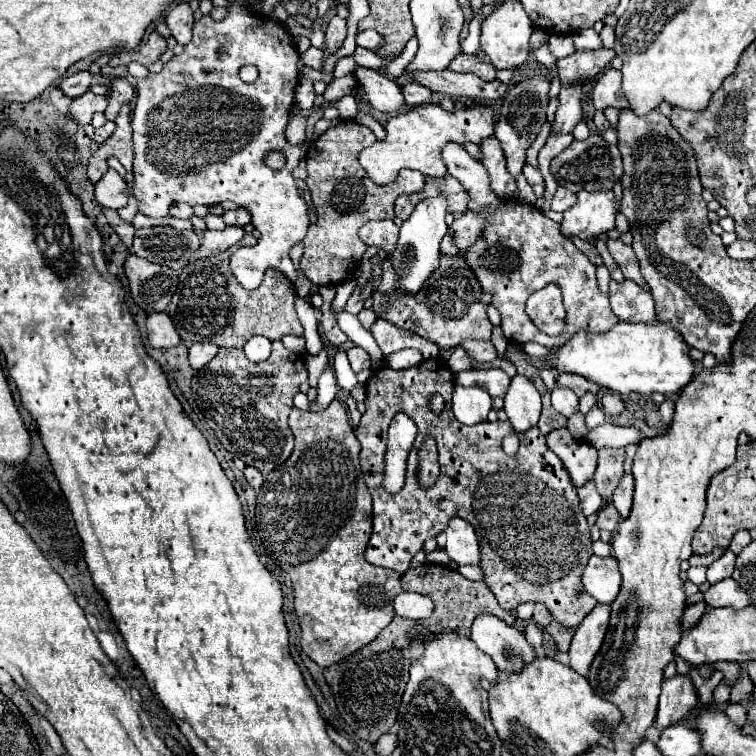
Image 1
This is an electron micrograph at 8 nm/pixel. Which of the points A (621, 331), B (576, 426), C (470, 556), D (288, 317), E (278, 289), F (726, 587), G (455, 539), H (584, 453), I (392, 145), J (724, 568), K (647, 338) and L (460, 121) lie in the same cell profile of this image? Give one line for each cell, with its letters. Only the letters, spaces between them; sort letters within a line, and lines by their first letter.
A K
B
C G
D E
F
H
I L
J

